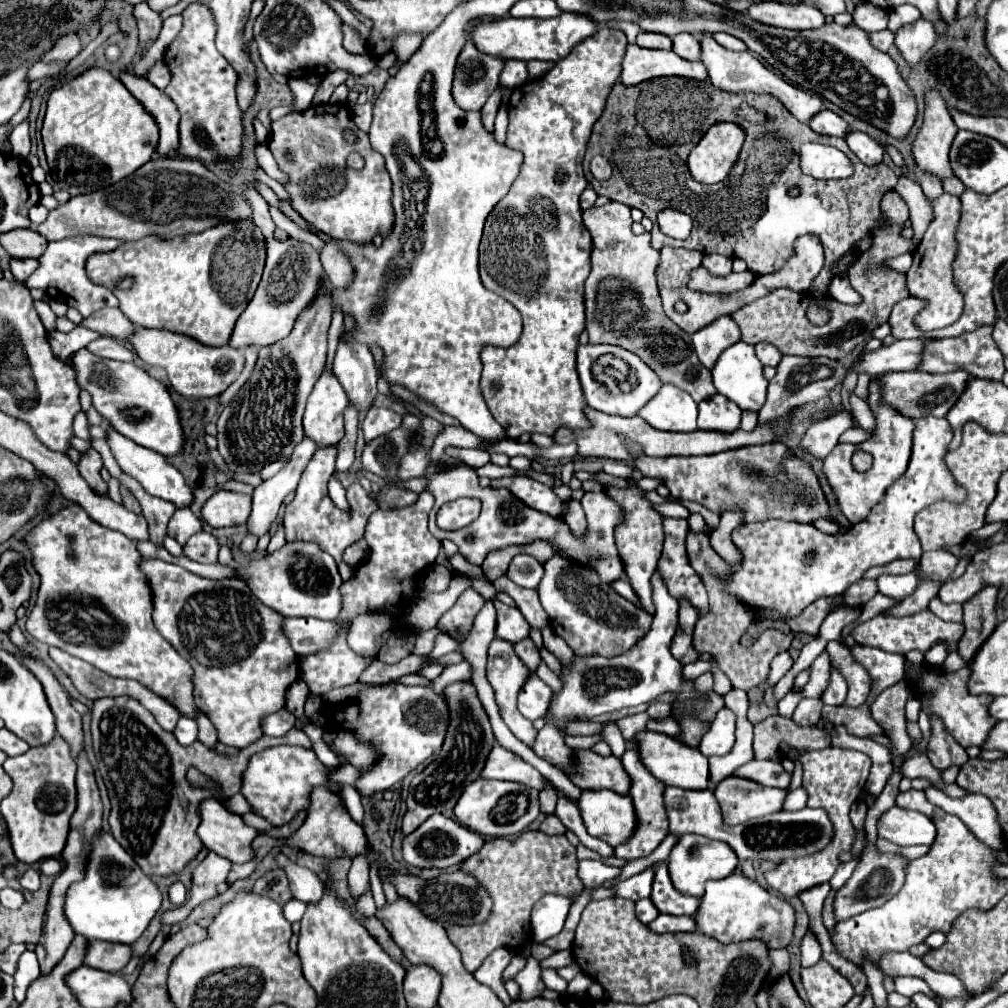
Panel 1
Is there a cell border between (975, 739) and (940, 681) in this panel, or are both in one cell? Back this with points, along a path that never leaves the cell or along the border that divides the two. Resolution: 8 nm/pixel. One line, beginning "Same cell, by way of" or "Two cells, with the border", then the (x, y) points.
Same cell, by way of (970, 729)

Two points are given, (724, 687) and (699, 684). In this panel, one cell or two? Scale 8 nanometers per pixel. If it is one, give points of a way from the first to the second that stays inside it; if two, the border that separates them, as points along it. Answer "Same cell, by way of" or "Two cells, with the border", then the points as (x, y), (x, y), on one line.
Two cells, with the border (710, 672), (712, 673), (714, 678), (713, 691)

